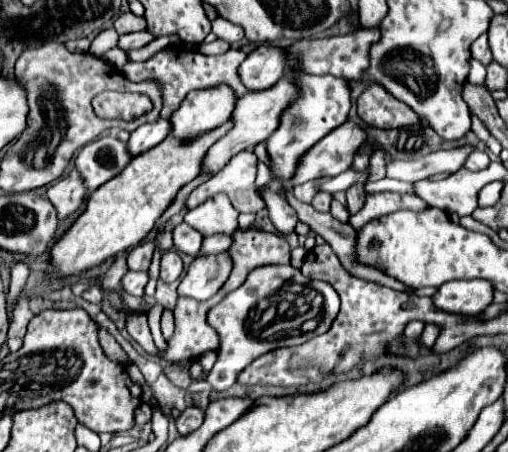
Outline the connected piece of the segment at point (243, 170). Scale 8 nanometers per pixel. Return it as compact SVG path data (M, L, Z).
M240 151L226 163L226 167L220 173L216 173L212 179L208 179L190 193L186 207L194 209L200 203L204 203L204 199L216 193L226 193L238 213L262 211L264 199L256 193L254 185L256 163L258 159L252 151Z

